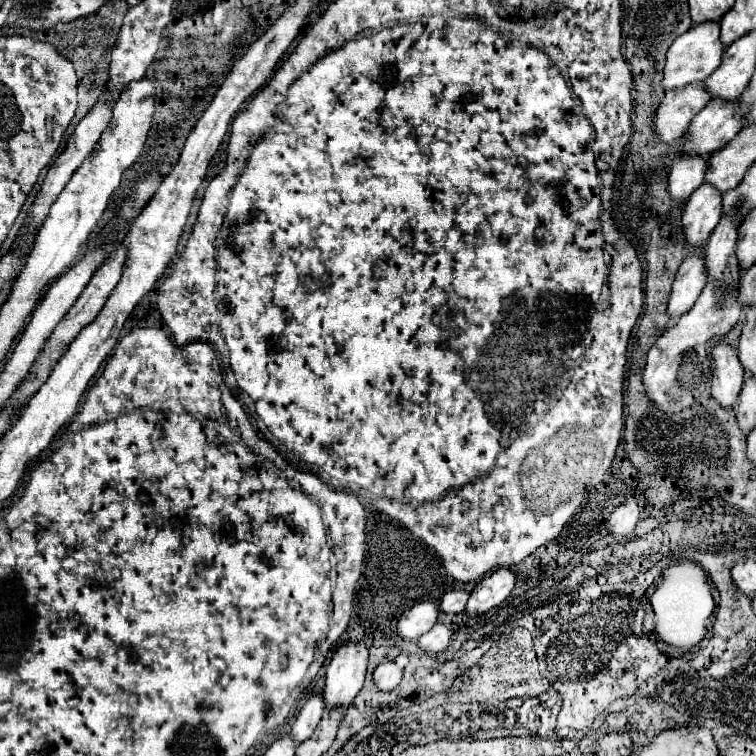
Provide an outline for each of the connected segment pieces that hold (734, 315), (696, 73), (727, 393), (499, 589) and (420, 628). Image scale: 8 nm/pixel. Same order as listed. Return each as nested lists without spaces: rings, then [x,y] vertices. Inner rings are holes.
[[[705,285],[701,297],[693,305],[691,313],[681,317],[675,325],[671,325],[649,349],[647,365],[643,371],[643,387],[645,397],[665,415],[681,413],[695,405],[697,393],[703,391],[711,373],[711,357],[709,349],[713,343],[721,341],[739,321],[741,305],[737,305],[737,293],[725,297],[723,307],[719,309],[717,297],[713,293],[713,285]]]
[[[719,23],[691,27],[687,33],[677,37],[667,51],[665,71],[663,71],[663,81],[661,81],[663,89],[669,91],[669,89],[705,81],[717,69],[723,51],[725,51],[725,45],[721,45],[721,41],[719,41]]]
[[[717,343],[713,347],[713,399],[723,409],[733,409],[737,405],[745,371],[741,369],[741,363],[737,361],[737,351],[731,345]]]
[[[511,569],[493,571],[489,577],[479,581],[477,587],[471,591],[465,613],[469,617],[487,613],[489,609],[501,605],[509,597],[513,587],[515,587],[515,575]]]
[[[425,601],[413,605],[409,611],[405,611],[397,623],[397,635],[403,641],[417,641],[423,633],[427,633],[439,615],[439,603]]]

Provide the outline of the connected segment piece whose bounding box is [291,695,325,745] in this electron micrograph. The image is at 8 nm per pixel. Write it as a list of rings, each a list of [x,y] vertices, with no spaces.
[[[313,695],[305,703],[305,707],[301,709],[301,713],[299,713],[299,717],[291,729],[291,737],[293,737],[295,745],[307,741],[313,735],[315,727],[319,725],[319,721],[323,717],[323,709],[325,709],[325,705],[323,705],[323,699],[319,695]]]

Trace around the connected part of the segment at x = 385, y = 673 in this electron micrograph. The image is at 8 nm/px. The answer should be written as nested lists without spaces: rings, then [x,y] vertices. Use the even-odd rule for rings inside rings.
[[[383,661],[383,663],[373,671],[373,681],[375,681],[377,689],[383,691],[383,693],[393,691],[393,689],[399,685],[401,677],[403,677],[403,671],[401,671],[399,667],[395,667],[393,661]]]

